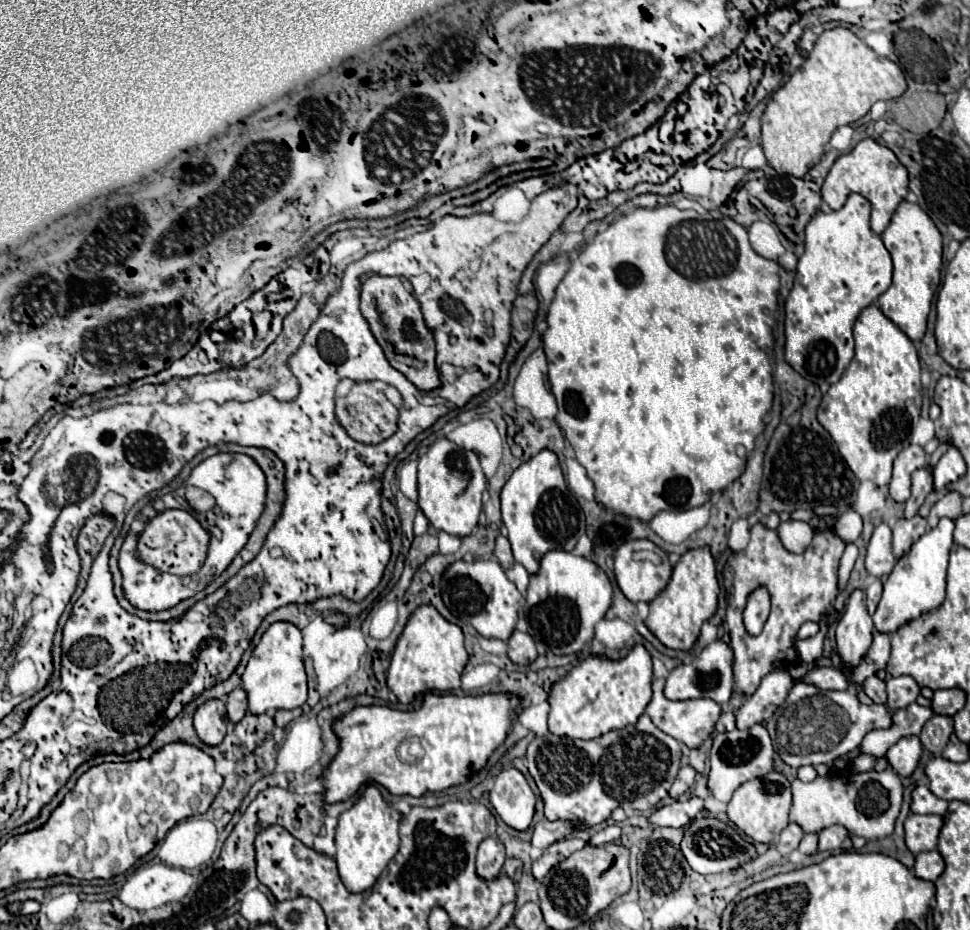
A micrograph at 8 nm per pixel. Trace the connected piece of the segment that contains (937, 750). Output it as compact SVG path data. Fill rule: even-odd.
M932 716L924 725L920 740L924 748L928 748L934 756L942 754L950 734L952 734L952 718L948 716Z

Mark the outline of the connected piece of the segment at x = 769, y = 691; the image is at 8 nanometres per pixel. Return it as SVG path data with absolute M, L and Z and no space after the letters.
M786 670L770 672L760 682L758 690L744 700L744 704L736 710L736 728L746 730L752 724L760 724L772 718L776 708L786 700L788 688L792 688L794 680Z

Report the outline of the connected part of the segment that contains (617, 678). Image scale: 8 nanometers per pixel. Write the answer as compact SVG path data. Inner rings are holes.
M636 644L624 658L612 660L590 654L548 690L548 726L556 736L590 740L608 730L634 724L652 698L652 660L642 644Z

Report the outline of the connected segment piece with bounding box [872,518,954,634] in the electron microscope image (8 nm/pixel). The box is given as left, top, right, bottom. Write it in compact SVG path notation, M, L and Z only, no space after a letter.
M942 518L936 528L924 532L906 554L896 560L888 580L884 582L884 594L878 604L874 618L874 626L880 632L894 632L904 622L920 616L920 612L928 612L942 604L946 594L946 570L948 570L948 552L952 546L954 520Z

